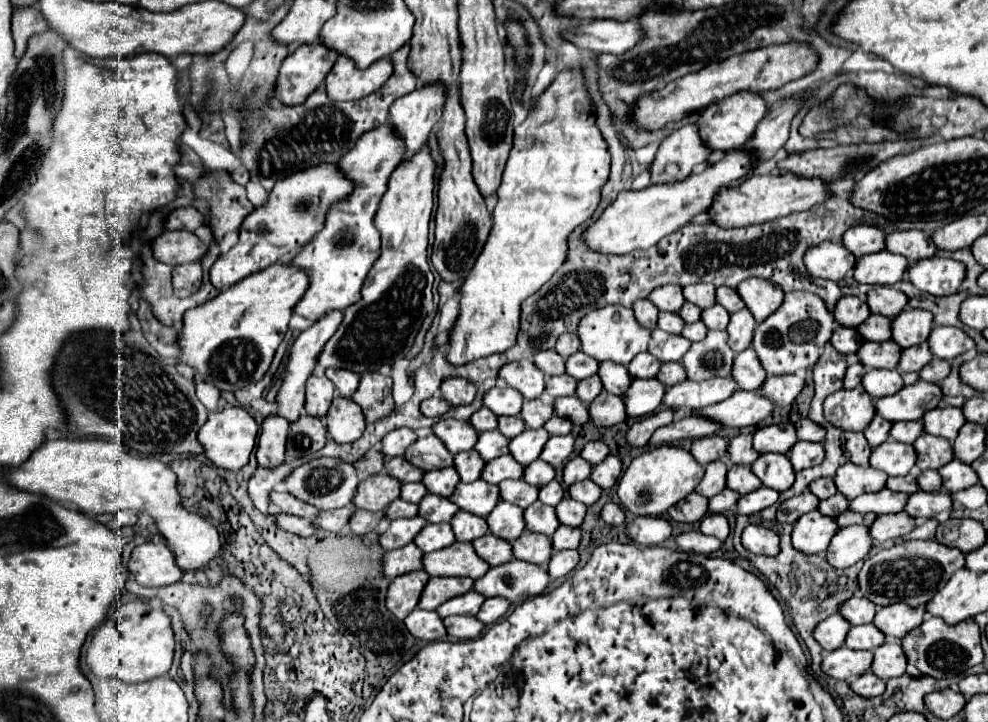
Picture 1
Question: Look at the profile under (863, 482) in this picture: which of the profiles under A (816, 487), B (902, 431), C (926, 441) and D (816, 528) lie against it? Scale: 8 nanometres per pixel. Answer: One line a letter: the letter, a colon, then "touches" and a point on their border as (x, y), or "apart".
A: touches (835, 484)
B: apart
C: apart
D: apart

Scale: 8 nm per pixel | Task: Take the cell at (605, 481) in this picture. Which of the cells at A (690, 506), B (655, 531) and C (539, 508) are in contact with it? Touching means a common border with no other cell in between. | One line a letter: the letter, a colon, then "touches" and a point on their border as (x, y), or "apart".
A: apart
B: apart
C: apart

